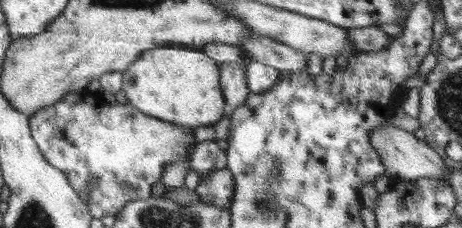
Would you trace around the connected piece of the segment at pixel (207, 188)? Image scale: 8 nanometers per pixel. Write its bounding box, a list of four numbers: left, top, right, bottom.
[196,169,233,209]

